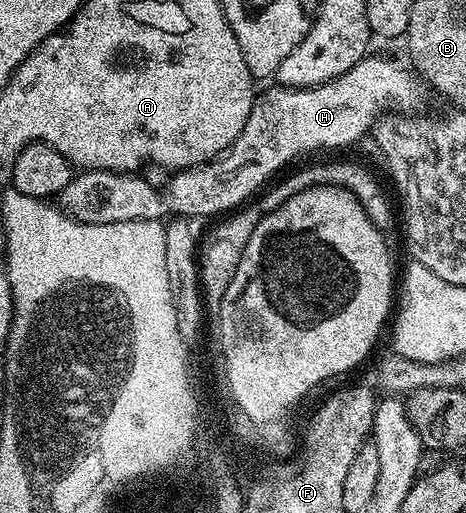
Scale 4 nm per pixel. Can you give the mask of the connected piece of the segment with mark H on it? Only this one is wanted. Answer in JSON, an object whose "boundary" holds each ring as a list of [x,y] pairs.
{"boundary":[[[367,55],[360,63],[356,63],[356,67],[344,71],[344,75],[323,85],[314,85],[310,89],[273,87],[274,89],[268,90],[267,93],[259,92],[248,115],[248,123],[244,123],[244,131],[240,131],[240,135],[221,157],[207,161],[205,165],[196,165],[193,169],[177,170],[161,187],[155,182],[147,181],[145,176],[137,172],[113,173],[103,169],[78,171],[68,183],[68,187],[64,187],[64,191],[58,193],[56,204],[63,213],[73,217],[75,221],[84,221],[89,225],[103,225],[117,221],[120,223],[162,221],[169,218],[171,214],[187,219],[195,219],[194,217],[214,219],[219,215],[229,214],[247,204],[267,183],[273,182],[275,180],[273,177],[278,172],[281,174],[287,167],[298,163],[293,161],[298,161],[301,157],[316,152],[317,149],[342,149],[345,145],[356,144],[365,133],[367,136],[373,130],[375,121],[391,111],[398,115],[413,114],[417,110],[414,108],[422,101],[424,85],[405,64],[403,65],[390,57]]]}

